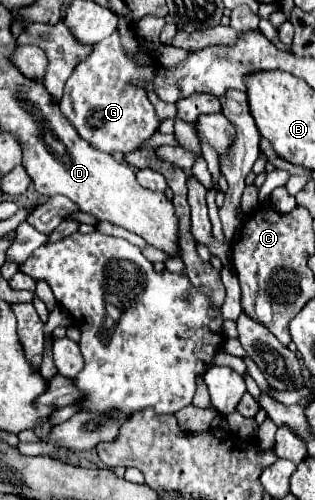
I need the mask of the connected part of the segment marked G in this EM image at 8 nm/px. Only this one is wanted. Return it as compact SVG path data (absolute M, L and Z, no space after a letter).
M116 29L110 37L96 43L90 57L74 69L66 81L60 109L76 127L78 135L96 149L106 153L130 153L160 127L156 109L150 103L146 89L136 87L132 81L144 79L150 83L158 77L158 69L160 65L156 61L140 65L136 59L128 57L120 41L120 29Z

